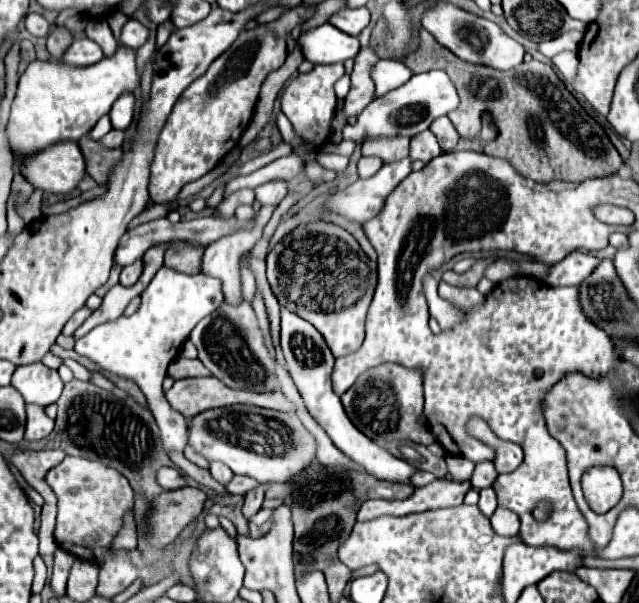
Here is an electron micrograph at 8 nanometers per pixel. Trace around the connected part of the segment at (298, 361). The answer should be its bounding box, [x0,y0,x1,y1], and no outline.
[281,309,417,483]

